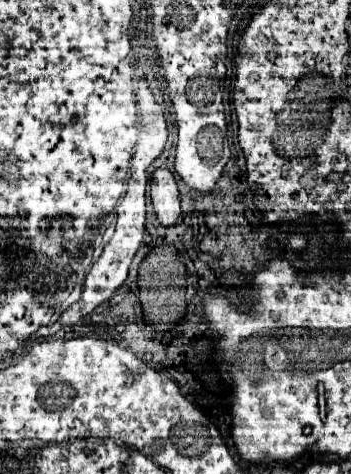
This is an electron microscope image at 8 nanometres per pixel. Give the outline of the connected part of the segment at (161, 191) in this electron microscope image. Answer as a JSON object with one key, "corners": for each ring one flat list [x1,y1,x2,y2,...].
{"corners":[[157,169,153,173,151,199,153,199,153,213,159,219,159,223,163,227,175,225,181,215,181,207,179,207,179,189,169,169]]}

